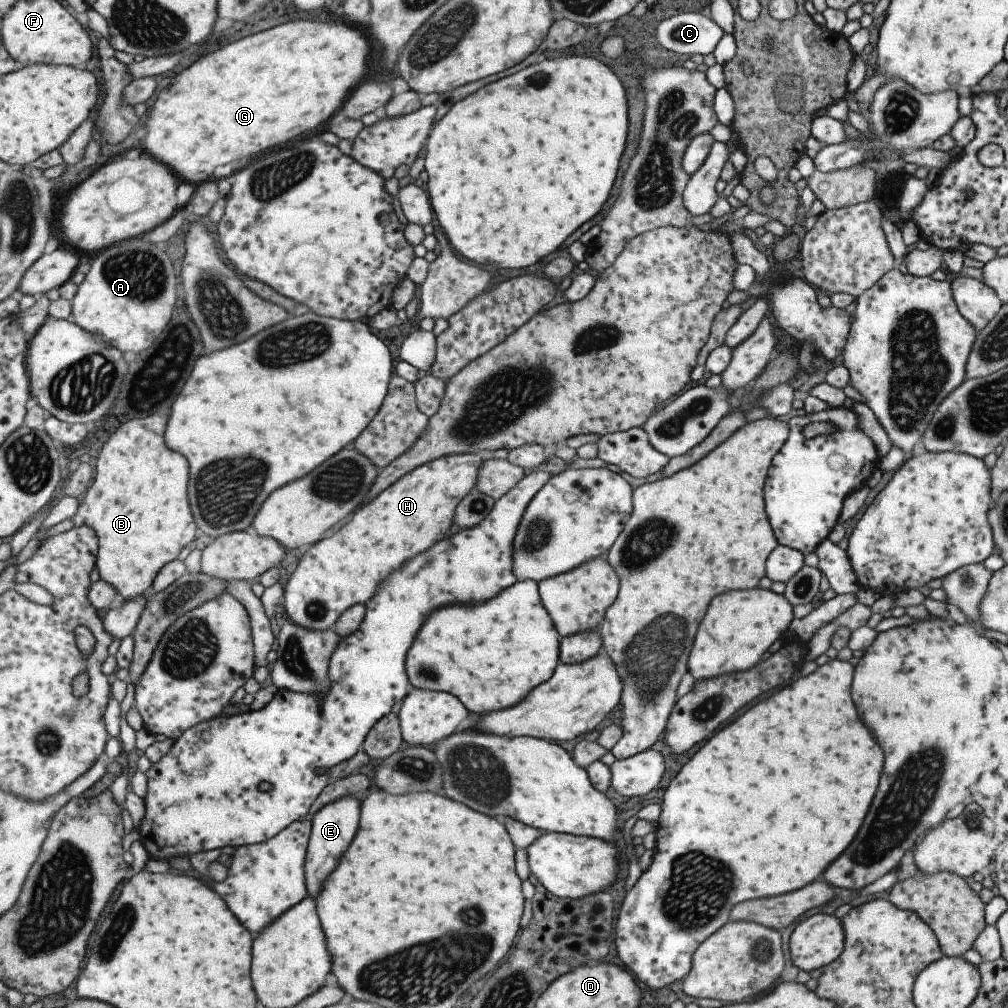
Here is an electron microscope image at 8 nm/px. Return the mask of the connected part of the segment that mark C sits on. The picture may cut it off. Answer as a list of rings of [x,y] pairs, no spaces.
[[[699,12],[679,13],[656,26],[656,41],[680,55],[709,54],[722,37],[722,30]]]

